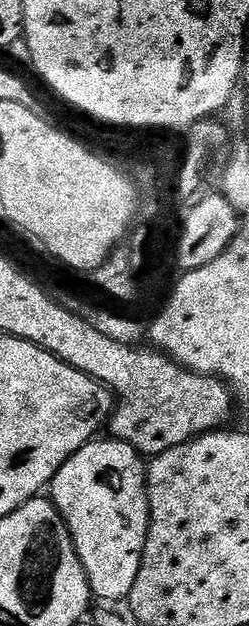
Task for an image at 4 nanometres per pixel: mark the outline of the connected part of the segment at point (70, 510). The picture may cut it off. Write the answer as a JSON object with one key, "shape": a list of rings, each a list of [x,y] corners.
{"shape":[[[112,436],[106,439],[106,442],[88,442],[79,448],[79,452],[75,452],[73,458],[66,460],[52,480],[51,501],[71,532],[75,552],[79,552],[79,560],[87,572],[92,597],[102,598],[101,602],[105,604],[117,604],[113,602],[124,603],[128,599],[131,588],[135,588],[135,580],[139,577],[149,531],[149,492],[143,455],[131,444],[118,442]]]}

